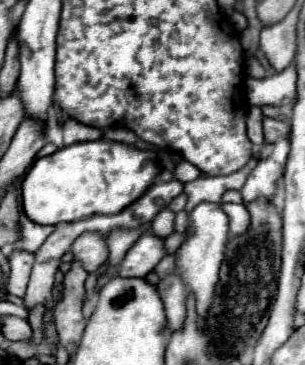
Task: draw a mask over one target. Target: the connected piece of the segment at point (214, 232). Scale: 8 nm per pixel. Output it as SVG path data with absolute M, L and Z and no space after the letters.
M216 202L198 204L190 212L190 228L192 228L192 236L178 248L176 264L178 264L178 274L196 296L200 318L204 318L206 306L210 306L210 298L214 294L214 282L218 282L218 270L224 258L224 246L228 238L228 216L222 210L222 204Z

